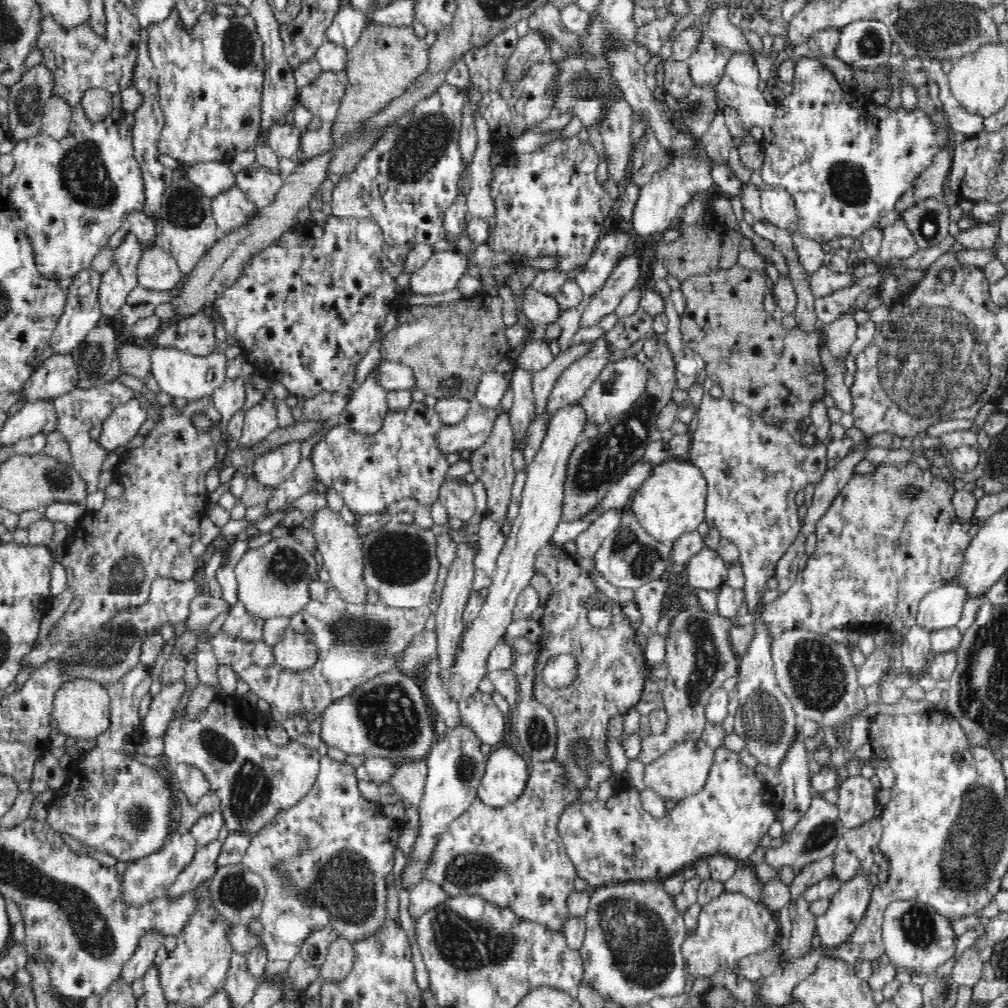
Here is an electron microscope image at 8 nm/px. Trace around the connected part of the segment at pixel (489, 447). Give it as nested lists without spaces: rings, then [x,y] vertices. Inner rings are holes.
[[[509,411],[496,415],[495,423],[484,444],[471,453],[469,465],[471,471],[484,483],[488,496],[488,518],[503,525],[507,521],[507,512],[512,498],[512,487],[516,480],[516,470],[512,464],[514,452],[514,429],[512,428]]]

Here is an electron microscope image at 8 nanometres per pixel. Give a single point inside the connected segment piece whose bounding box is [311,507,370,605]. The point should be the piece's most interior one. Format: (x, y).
(340, 544)

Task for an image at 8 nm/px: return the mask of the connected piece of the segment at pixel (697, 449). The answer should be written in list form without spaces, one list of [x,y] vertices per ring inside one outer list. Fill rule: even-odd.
[[[704,393],[701,403],[699,404],[698,410],[698,425],[691,435],[691,448],[688,456],[688,460],[694,465],[698,465],[702,469],[702,473],[708,481],[708,497],[706,506],[706,520],[714,522],[714,529],[718,531],[722,539],[728,540],[734,543],[740,552],[740,564],[741,570],[745,579],[745,601],[748,605],[748,610],[750,614],[754,614],[758,610],[758,604],[760,604],[760,598],[764,594],[764,586],[766,582],[771,578],[775,577],[775,569],[777,568],[778,560],[781,560],[788,548],[797,540],[802,528],[802,520],[797,516],[797,505],[796,496],[798,492],[806,490],[810,484],[812,486],[817,486],[821,484],[822,478],[824,478],[828,469],[828,450],[826,449],[826,443],[822,445],[812,445],[803,446],[800,441],[796,442],[792,433],[786,430],[786,428],[781,427],[777,423],[772,421],[767,421],[767,419],[761,416],[759,413],[750,410],[747,406],[740,403],[734,403],[730,399],[726,398],[713,398],[710,393]]]

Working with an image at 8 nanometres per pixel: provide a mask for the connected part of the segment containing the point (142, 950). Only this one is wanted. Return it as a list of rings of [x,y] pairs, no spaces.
[[[158,934],[146,935],[142,938],[134,956],[123,965],[119,977],[120,981],[124,981],[126,985],[131,985],[136,980],[144,979],[149,969],[154,966],[154,956],[156,956],[156,951],[161,944],[162,938]]]

